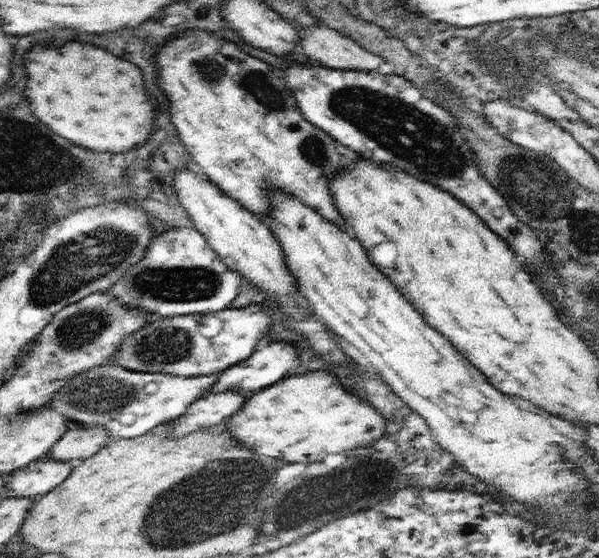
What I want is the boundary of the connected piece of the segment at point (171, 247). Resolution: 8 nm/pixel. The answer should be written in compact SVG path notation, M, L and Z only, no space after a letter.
M182 227L182 228L175 228L171 229L167 232L163 232L159 234L158 236L154 237L150 244L147 246L147 251L145 251L145 255L143 255L143 258L141 258L137 264L133 264L125 273L123 276L120 277L119 280L117 280L111 287L110 287L110 295L114 297L117 301L120 301L121 303L126 303L126 305L130 305L130 307L140 307L143 311L146 311L147 313L151 313L154 315L157 315L158 317L175 317L175 316L182 316L187 315L190 313L197 312L198 314L201 313L211 313L211 312L218 312L222 309L231 307L230 303L237 297L237 294L239 293L239 286L241 283L242 275L238 271L233 271L232 269L229 269L223 261L221 261L221 258L217 256L217 252L213 250L213 247L211 247L207 240L204 238L204 235L195 227Z

